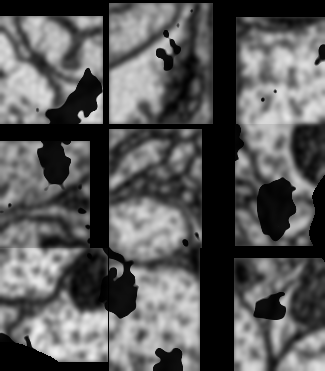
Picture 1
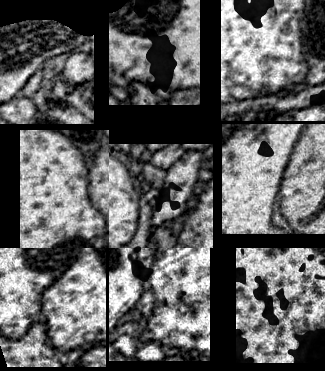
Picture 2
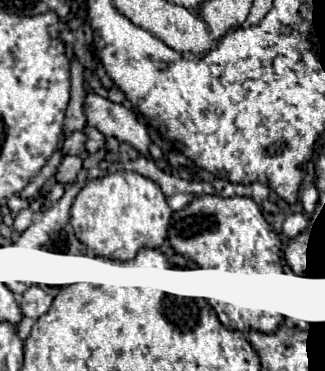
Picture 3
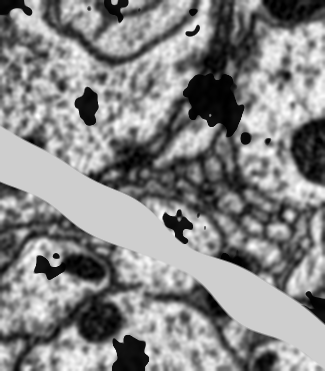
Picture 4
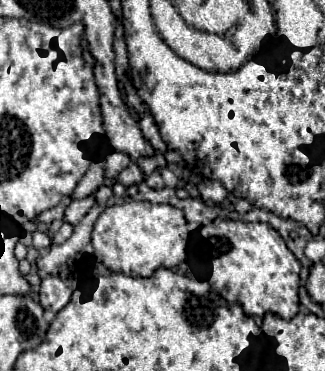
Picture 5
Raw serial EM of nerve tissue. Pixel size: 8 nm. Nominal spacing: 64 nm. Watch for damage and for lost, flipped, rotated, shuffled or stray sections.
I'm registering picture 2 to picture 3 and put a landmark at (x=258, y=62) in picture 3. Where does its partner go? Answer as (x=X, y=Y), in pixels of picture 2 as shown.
(x=300, y=280)

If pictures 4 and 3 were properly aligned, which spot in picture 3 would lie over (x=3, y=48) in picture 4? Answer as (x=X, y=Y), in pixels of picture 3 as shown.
(x=299, y=40)

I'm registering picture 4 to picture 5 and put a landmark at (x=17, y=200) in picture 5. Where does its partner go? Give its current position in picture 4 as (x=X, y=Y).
(x=309, y=194)

